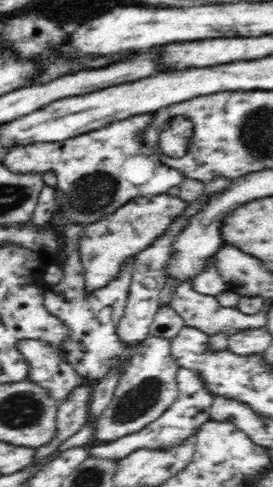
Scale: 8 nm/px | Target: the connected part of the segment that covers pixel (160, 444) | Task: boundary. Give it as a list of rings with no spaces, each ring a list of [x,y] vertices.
[[[180,367],[177,372],[177,385],[179,388],[179,397],[162,416],[159,416],[145,426],[140,432],[123,436],[114,442],[93,446],[89,450],[91,456],[101,458],[102,460],[122,460],[128,454],[140,450],[140,448],[149,448],[150,450],[168,450],[172,446],[182,444],[188,436],[192,436],[202,424],[211,420],[209,415],[210,406],[214,395],[209,391],[205,381],[195,370]]]

